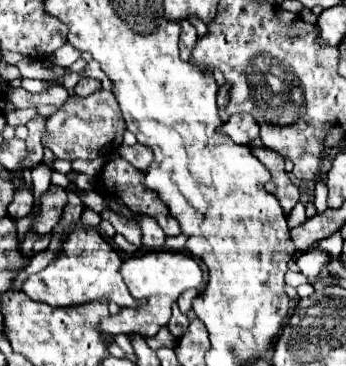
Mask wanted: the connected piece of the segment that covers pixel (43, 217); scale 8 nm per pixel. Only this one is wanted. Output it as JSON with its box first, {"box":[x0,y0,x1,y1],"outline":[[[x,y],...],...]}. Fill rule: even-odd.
{"box":[34,185,68,233],"outline":[[[50,185],[50,189],[42,195],[42,205],[34,221],[34,231],[50,233],[60,223],[66,203],[68,203],[68,191],[62,187]]]}

